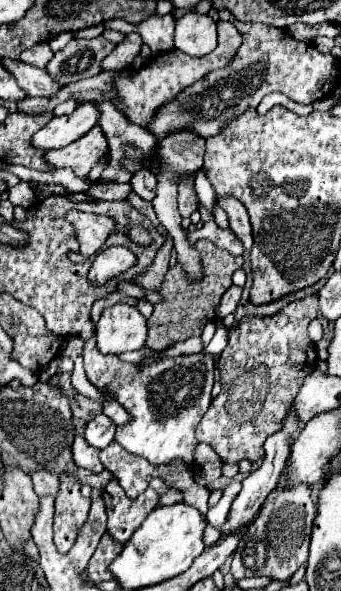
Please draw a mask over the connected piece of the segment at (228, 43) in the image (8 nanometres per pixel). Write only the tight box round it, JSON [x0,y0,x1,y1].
[112,21,242,127]

